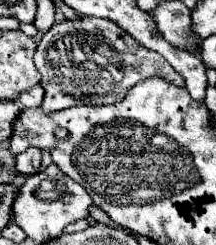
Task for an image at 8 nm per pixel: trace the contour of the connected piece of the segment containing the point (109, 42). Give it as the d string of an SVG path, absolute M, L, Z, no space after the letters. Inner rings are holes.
M79 17L77 21L57 21L37 43L35 51L35 67L41 73L41 87L45 89L45 99L41 109L45 113L53 113L73 105L113 105L125 99L131 87L139 81L159 75L175 85L185 85L184 79L175 72L171 65L155 51L145 49L129 33L121 27L113 25L113 21L105 21L103 17Z

